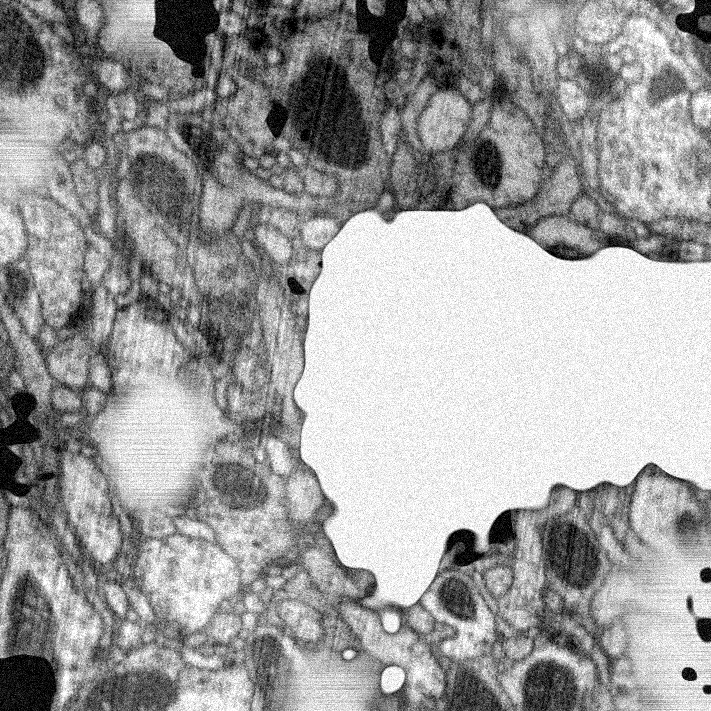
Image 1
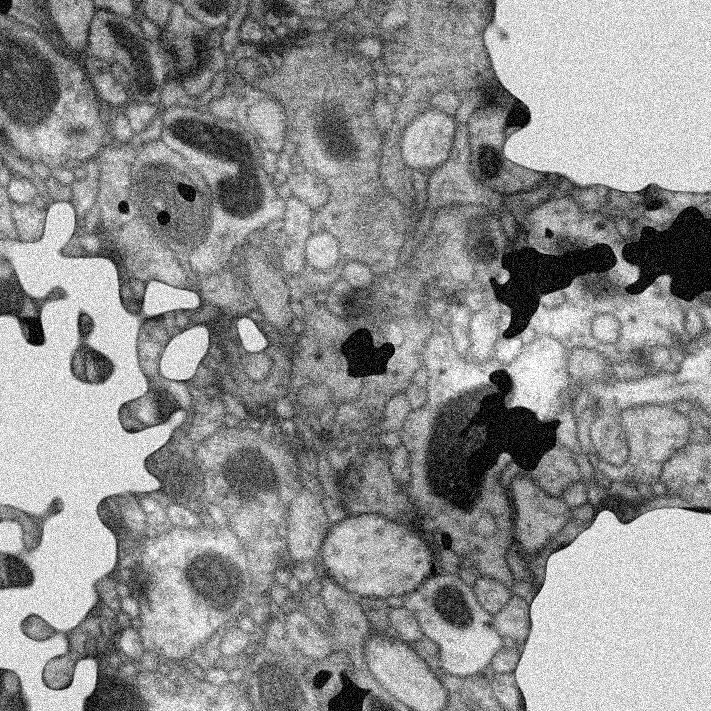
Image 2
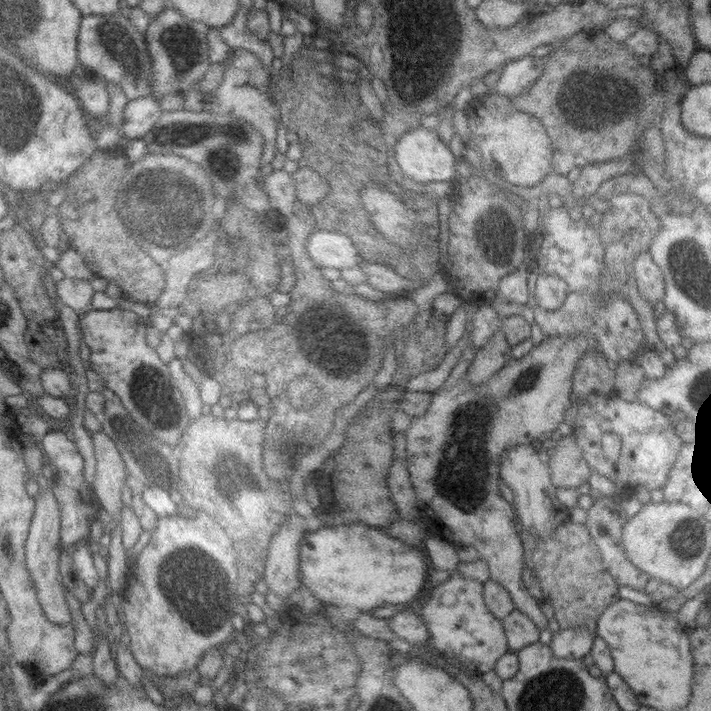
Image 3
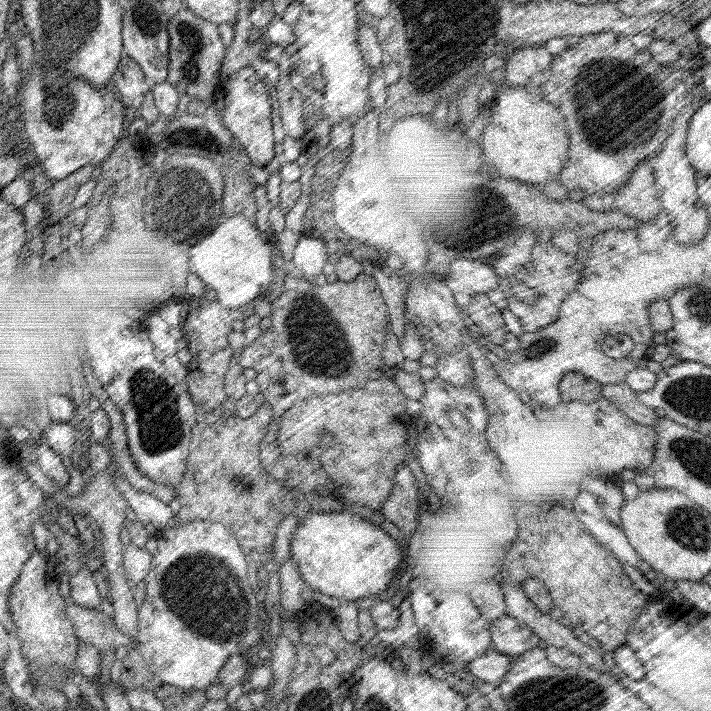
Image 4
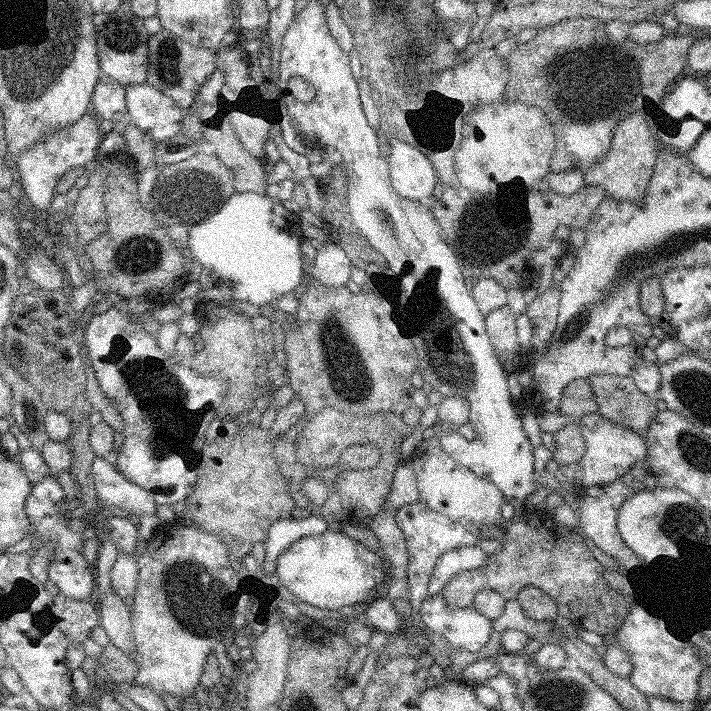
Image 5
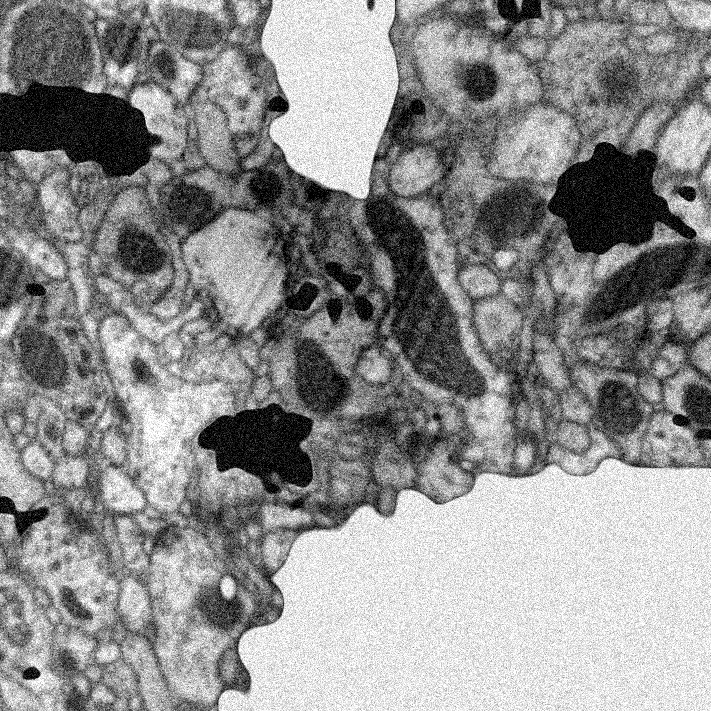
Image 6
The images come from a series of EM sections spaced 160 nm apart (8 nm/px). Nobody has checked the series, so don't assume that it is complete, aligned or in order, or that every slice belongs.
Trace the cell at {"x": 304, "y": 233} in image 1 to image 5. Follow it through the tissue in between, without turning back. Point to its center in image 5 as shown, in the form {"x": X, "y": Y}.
{"x": 333, "y": 265}

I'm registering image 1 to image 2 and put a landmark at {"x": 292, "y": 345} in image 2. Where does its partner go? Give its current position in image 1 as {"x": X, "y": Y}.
{"x": 287, "y": 349}

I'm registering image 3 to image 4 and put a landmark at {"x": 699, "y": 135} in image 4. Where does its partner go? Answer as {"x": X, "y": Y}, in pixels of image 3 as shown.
{"x": 683, "y": 115}

